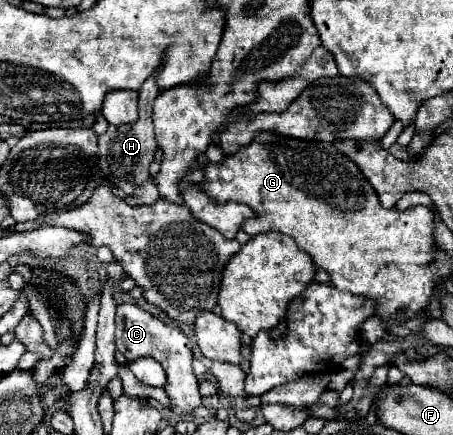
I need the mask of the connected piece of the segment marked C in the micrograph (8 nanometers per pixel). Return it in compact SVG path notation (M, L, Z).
M122 303L116 309L116 349L126 357L134 359L140 355L150 355L154 357L166 371L168 385L164 385L164 391L170 399L170 407L176 415L188 415L196 407L200 407L200 393L198 393L198 379L192 371L192 349L190 349L190 339L176 327L162 323L160 319L154 319L150 313L142 311L136 305Z

